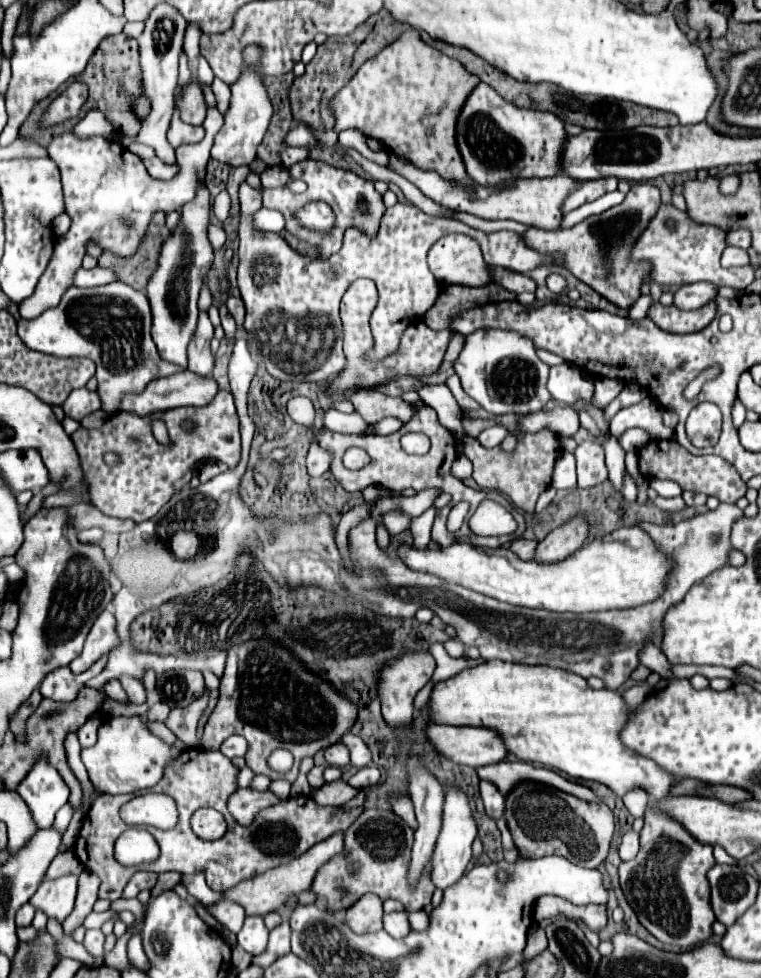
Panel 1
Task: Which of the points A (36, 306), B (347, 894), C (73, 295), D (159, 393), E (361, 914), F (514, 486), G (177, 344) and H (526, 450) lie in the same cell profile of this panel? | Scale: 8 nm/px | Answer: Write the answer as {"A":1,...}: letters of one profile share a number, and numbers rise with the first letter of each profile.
{"A":1,"B":2,"C":3,"D":4,"E":5,"F":6,"G":7,"H":6}

